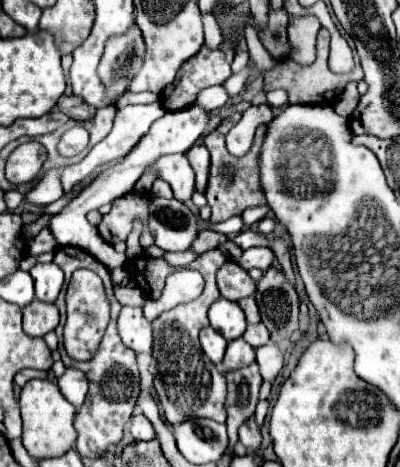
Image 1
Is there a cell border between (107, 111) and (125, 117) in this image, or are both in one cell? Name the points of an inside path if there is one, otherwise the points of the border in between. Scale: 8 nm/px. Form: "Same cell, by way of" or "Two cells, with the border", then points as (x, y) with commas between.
Two cells, with the border (88, 149), (92, 149), (98, 142), (101, 142), (110, 133), (117, 112), (117, 108)

